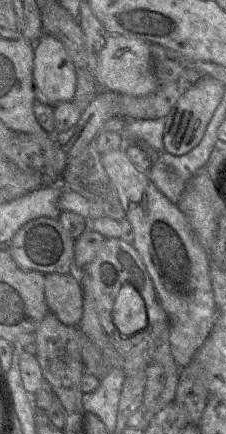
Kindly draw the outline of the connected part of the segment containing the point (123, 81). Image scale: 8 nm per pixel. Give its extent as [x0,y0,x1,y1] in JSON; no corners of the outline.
[96,34,157,96]

